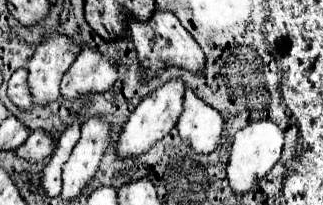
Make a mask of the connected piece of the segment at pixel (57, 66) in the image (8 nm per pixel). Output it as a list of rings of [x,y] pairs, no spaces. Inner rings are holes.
[[[47,32],[43,36],[33,58],[27,64],[29,88],[35,104],[47,104],[61,96],[61,78],[71,68],[79,52],[81,46],[71,36],[59,32]]]

